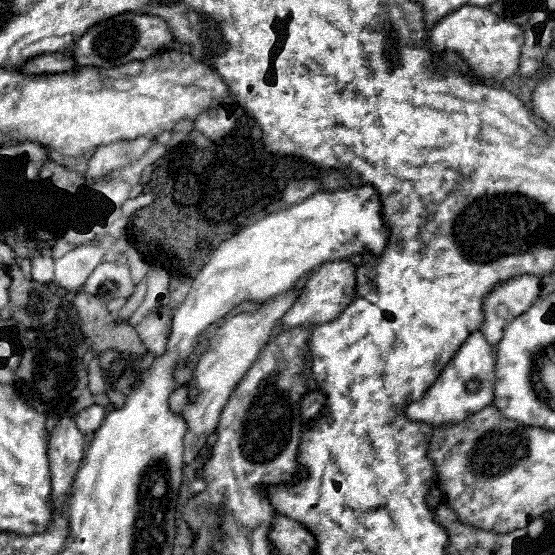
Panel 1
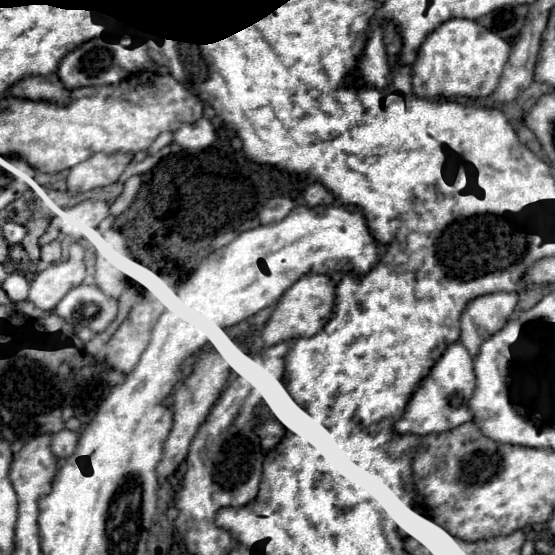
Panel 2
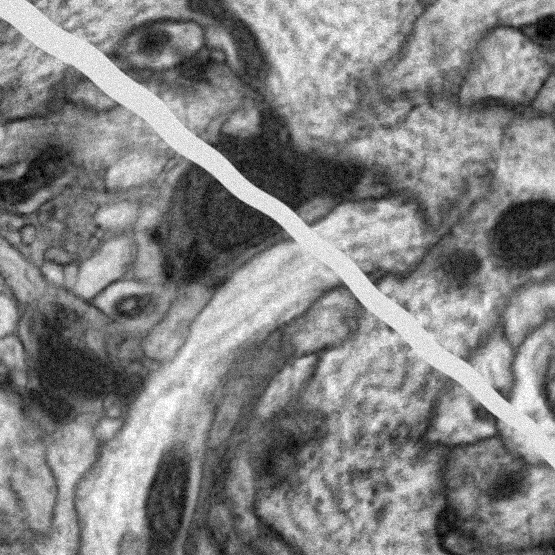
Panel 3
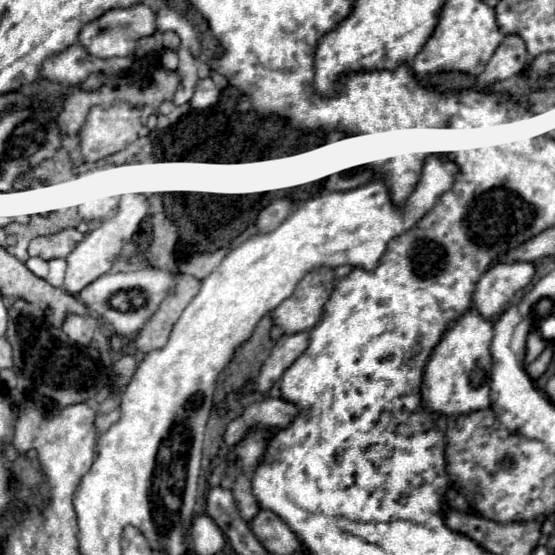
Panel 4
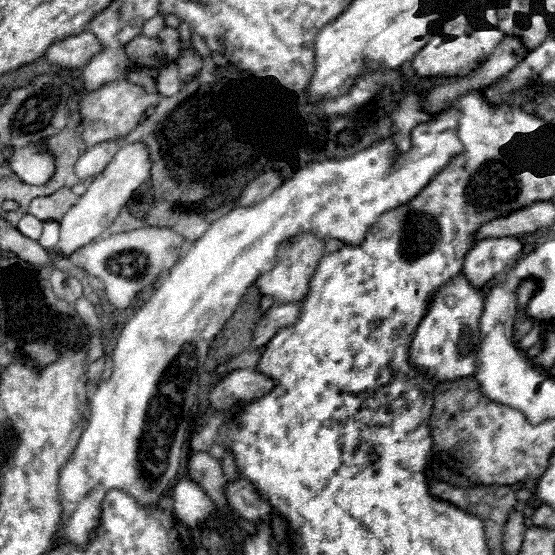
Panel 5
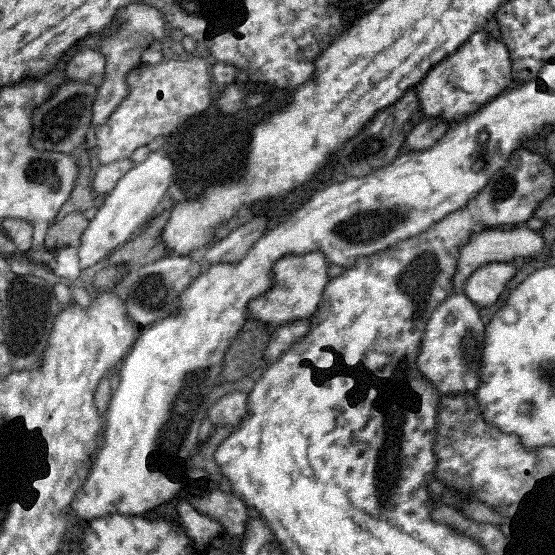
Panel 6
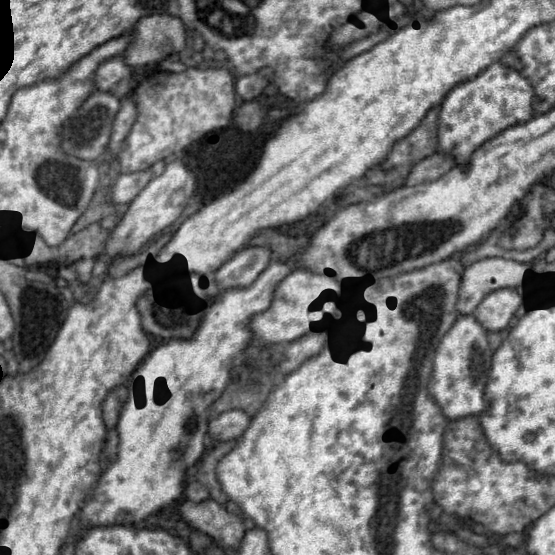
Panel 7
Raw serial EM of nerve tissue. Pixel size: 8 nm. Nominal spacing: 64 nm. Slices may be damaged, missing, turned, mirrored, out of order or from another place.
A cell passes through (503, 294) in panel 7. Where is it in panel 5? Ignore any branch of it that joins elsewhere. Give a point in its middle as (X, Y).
(489, 258)

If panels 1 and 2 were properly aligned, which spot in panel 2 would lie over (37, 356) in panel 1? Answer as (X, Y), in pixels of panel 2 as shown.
(9, 383)

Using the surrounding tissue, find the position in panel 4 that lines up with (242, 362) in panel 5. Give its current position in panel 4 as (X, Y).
(253, 394)

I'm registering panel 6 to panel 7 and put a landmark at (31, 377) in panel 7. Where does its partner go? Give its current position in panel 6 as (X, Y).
(23, 368)

